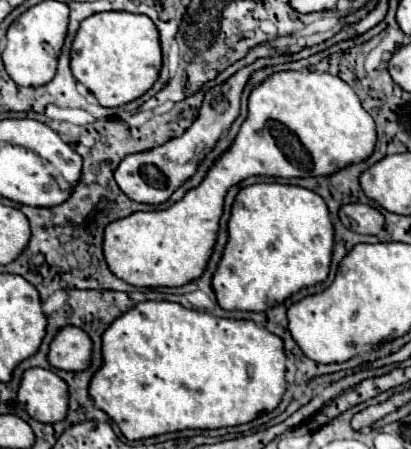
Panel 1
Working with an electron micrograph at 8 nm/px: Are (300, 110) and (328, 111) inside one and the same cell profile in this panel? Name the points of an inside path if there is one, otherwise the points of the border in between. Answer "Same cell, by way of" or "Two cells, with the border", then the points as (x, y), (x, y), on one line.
Same cell, by way of (314, 110)

